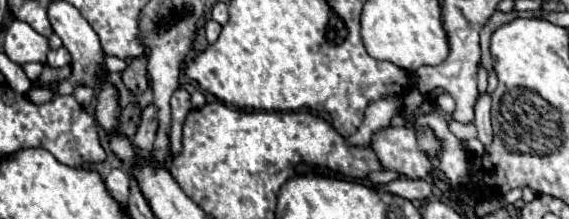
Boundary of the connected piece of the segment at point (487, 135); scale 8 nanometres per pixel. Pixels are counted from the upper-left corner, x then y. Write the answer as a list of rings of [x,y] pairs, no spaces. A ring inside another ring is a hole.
[[[481,94],[475,106],[475,126],[479,130],[479,140],[487,148],[493,138],[493,128],[491,128],[491,96]]]

